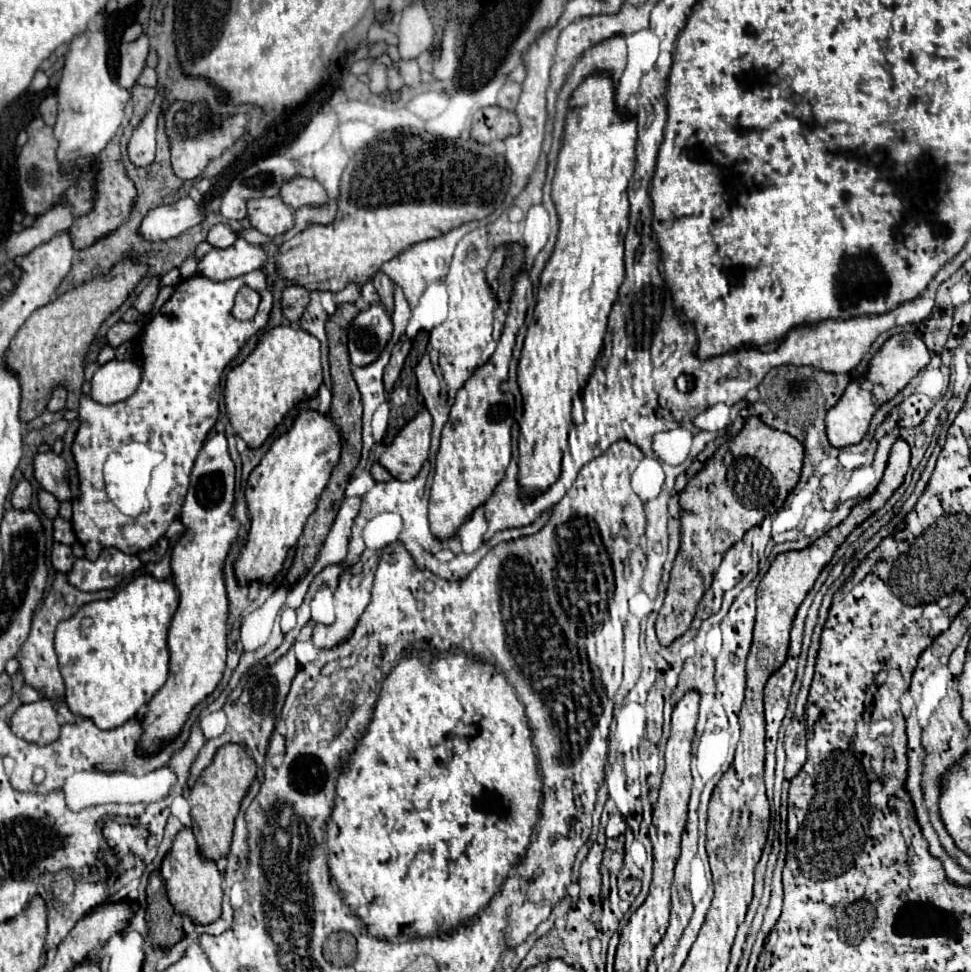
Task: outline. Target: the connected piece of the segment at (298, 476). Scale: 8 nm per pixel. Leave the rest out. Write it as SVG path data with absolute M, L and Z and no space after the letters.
M314 411L300 413L292 429L272 443L260 465L250 473L246 485L252 527L244 551L236 559L236 579L240 583L268 585L282 571L288 551L300 539L304 523L316 509L318 497L340 459L340 449L342 441L334 423Z

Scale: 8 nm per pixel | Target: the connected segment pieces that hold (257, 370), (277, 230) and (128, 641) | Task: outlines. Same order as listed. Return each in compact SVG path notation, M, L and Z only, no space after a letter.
M274 327L264 333L254 353L226 377L224 401L230 425L250 449L258 449L284 421L290 409L318 395L322 387L320 341L296 327Z
M264 197L248 201L248 215L254 229L276 237L294 227L294 211L280 197Z
M140 575L132 579L124 589L112 599L92 601L80 611L62 621L56 627L56 655L60 661L60 673L66 683L64 701L76 717L86 717L96 723L96 727L108 731L120 727L138 715L138 711L150 703L152 695L168 679L168 645L166 635L170 621L178 609L178 593L172 581L156 581L152 575Z

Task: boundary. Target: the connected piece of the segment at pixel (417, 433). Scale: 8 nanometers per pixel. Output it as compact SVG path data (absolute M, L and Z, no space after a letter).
M424 409L398 433L398 437L388 447L384 447L384 453L378 459L380 465L386 467L398 481L414 479L428 461L430 435L432 417Z

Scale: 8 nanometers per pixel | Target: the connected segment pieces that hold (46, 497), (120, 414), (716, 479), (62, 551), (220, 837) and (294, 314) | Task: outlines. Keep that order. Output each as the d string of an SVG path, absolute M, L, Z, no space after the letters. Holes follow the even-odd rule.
M40 491L40 507L42 507L42 511L44 511L46 517L54 519L54 517L58 517L60 501L54 495L50 495L48 491Z
M252 271L234 279L226 281L212 281L200 273L196 273L190 279L180 281L180 285L174 289L172 297L164 303L160 313L144 327L142 333L142 349L140 349L140 363L142 363L142 383L136 389L132 397L126 401L114 403L114 405L100 405L92 401L90 397L80 399L80 429L74 437L72 453L74 461L78 467L78 477L80 477L80 491L82 497L80 501L74 501L74 517L72 517L72 527L76 533L76 539L82 543L86 551L86 559L94 561L98 559L102 547L118 547L120 551L128 555L138 555L158 543L160 537L168 531L168 525L172 523L174 517L178 517L180 507L184 503L184 495L188 491L190 483L190 471L194 467L196 455L200 447L206 441L206 435L214 427L218 419L218 397L220 397L220 379L222 371L226 365L240 353L244 343L260 333L266 323L270 321L270 313L274 307L274 297L266 289L266 275L262 271ZM240 287L252 287L262 295L258 313L252 321L238 321L232 315L234 307L234 297ZM132 441L142 441L148 443L152 449L158 449L166 455L164 463L154 471L154 497L150 497L150 511L140 515L140 517L126 517L106 495L104 483L102 483L102 465L110 453L114 453L118 447L132 443Z
M748 417L748 421L744 423L744 429L726 443L726 449L716 451L714 457L708 459L708 465L686 485L684 493L680 495L682 545L680 545L678 557L672 567L664 605L656 619L656 635L662 645L670 645L674 639L682 637L690 629L690 623L696 617L698 603L704 597L704 593L708 591L708 587L712 585L714 573L720 567L726 551L734 543L738 543L748 529L756 527L756 523L762 523L766 517L770 517L782 509L786 497L798 485L802 465L804 465L804 445L798 439L794 439L788 433L770 429L758 417Z
M54 543L54 549L52 549L52 567L56 571L70 573L74 561L76 561L76 557L72 553L72 547L62 545L62 543Z
M224 745L218 749L214 761L210 767L204 769L200 779L196 781L194 789L190 791L188 803L190 803L190 815L192 815L192 831L196 837L196 843L206 859L218 861L222 857L228 857L232 833L234 833L234 821L240 811L242 799L248 795L250 785L256 779L256 763L248 757L246 749L242 745Z
M292 285L288 289L284 289L282 293L282 311L284 317L288 317L292 323L298 323L310 303L310 291L300 287L300 285Z

